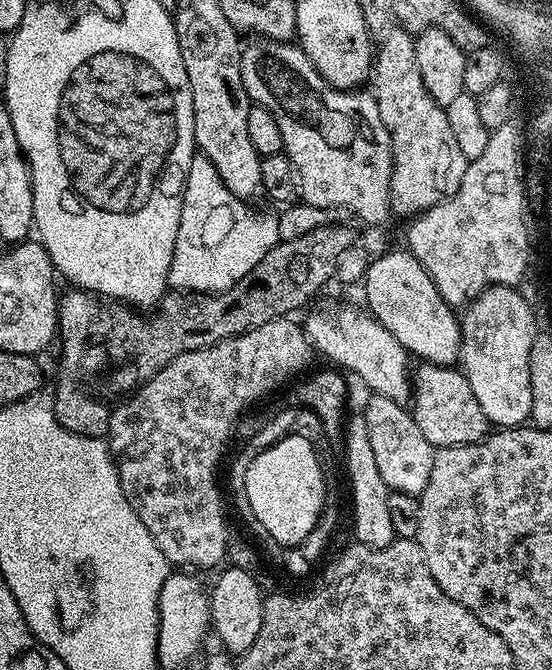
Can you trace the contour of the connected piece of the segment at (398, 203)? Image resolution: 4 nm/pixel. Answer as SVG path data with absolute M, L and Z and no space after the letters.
M392 26L384 34L384 41L381 44L379 41L374 52L370 91L378 102L378 114L392 143L390 208L395 215L397 212L412 218L459 193L462 174L466 174L469 160L463 156L450 130L445 105L434 102L422 82L413 33Z

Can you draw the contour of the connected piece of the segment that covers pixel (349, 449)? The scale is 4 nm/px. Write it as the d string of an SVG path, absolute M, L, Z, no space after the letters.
M356 414L353 420L351 417L347 421L344 442L344 452L348 455L348 476L352 479L352 528L356 531L355 543L364 544L368 548L385 548L394 539L390 526L390 509L386 506L390 489L384 484L378 465L374 462L363 415Z

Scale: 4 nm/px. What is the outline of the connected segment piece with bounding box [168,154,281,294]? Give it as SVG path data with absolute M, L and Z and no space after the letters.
M199 154L192 157L188 177L184 183L182 218L178 238L174 242L174 258L168 271L168 282L181 293L218 293L234 286L265 257L266 252L281 241L278 219L268 212L251 212L249 205L236 197L222 182L218 170Z

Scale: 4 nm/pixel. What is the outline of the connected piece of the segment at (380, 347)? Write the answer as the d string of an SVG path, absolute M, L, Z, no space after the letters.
M332 304L310 313L302 327L319 355L324 354L329 359L327 361L339 369L356 374L371 393L403 405L411 401L413 385L410 368L408 372L410 354L394 334L390 334L367 311L359 312L352 304Z

